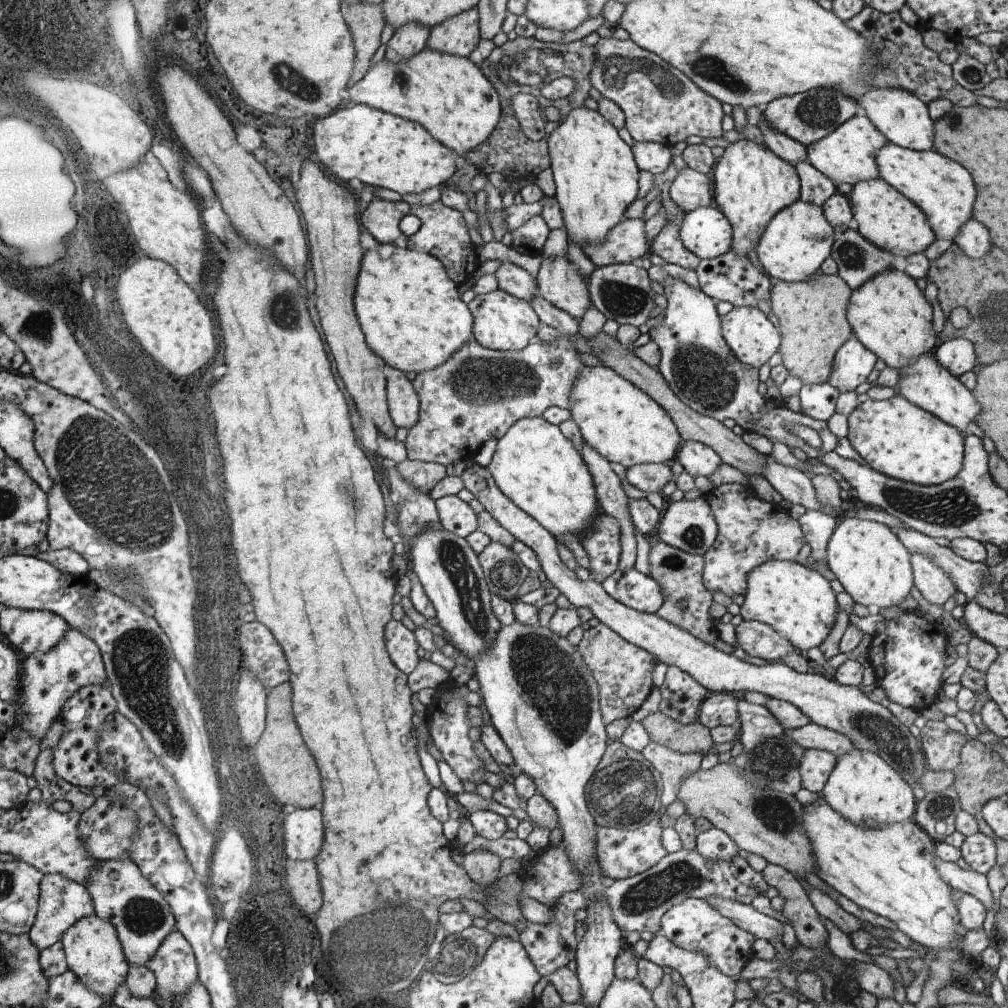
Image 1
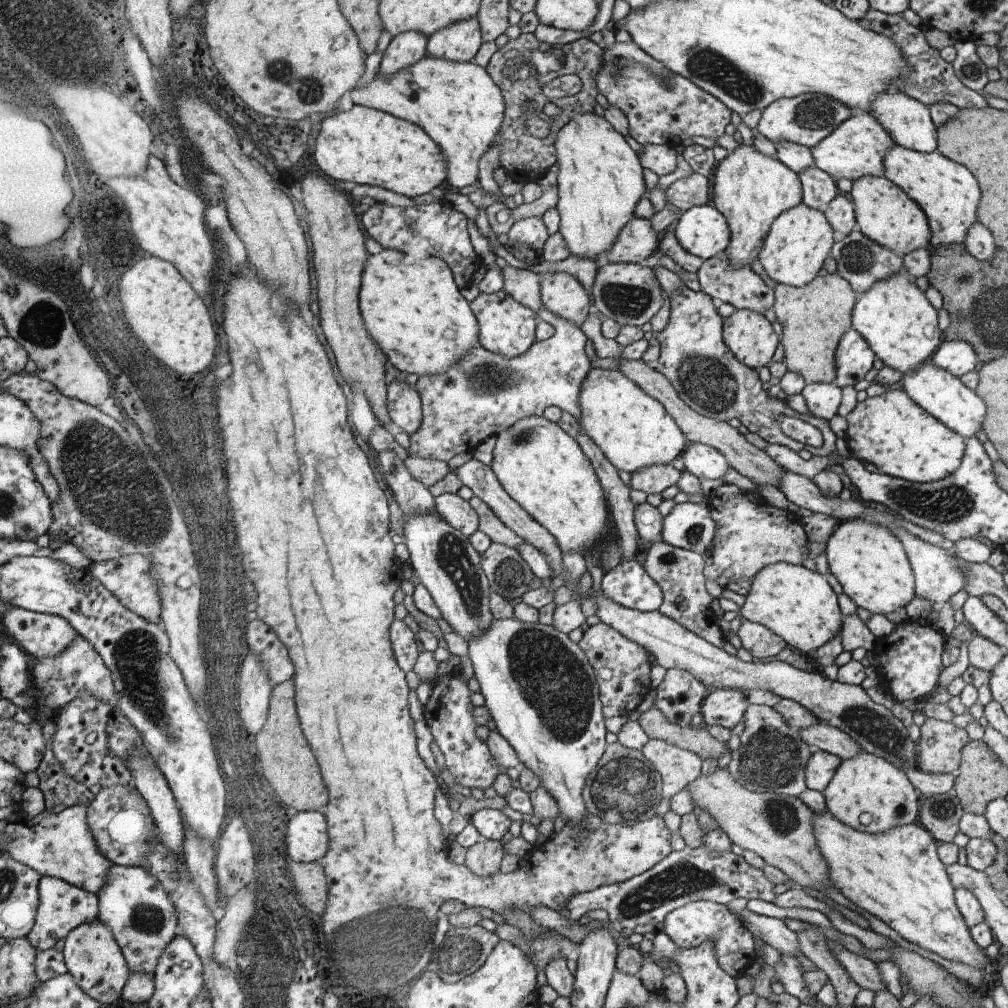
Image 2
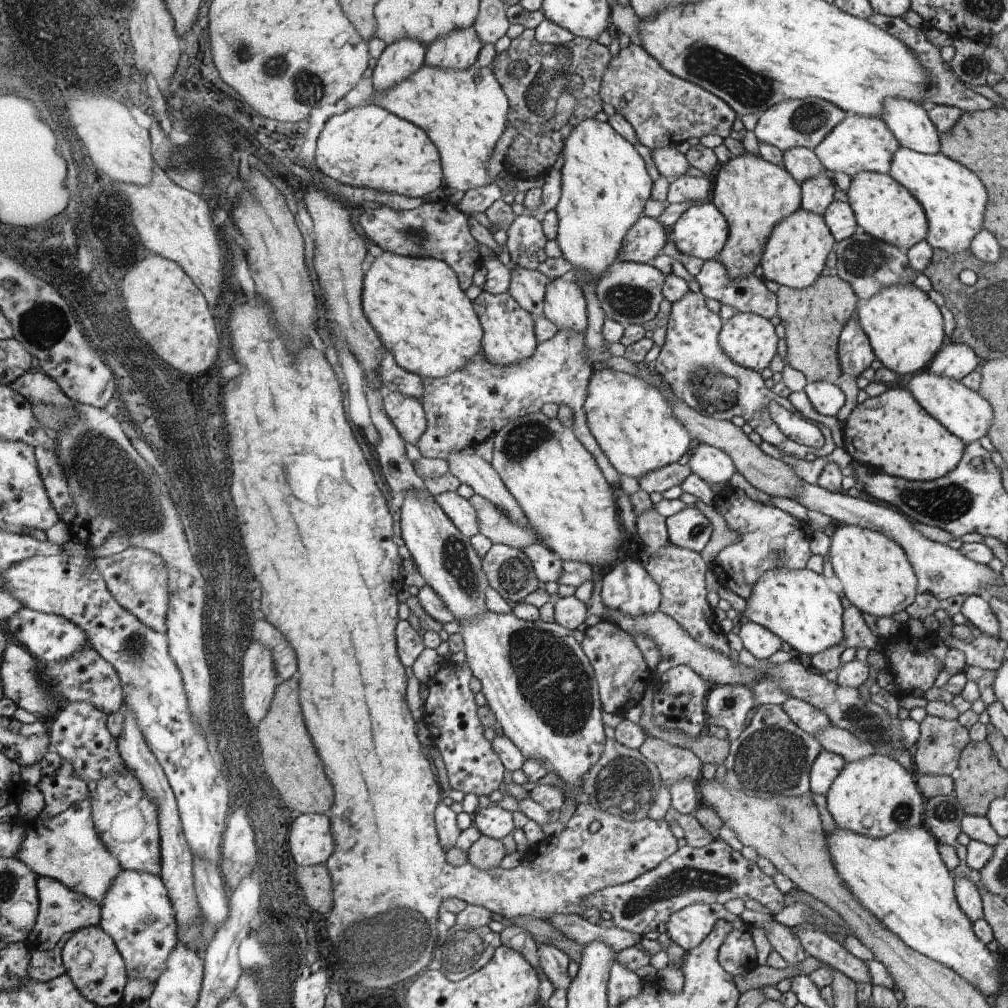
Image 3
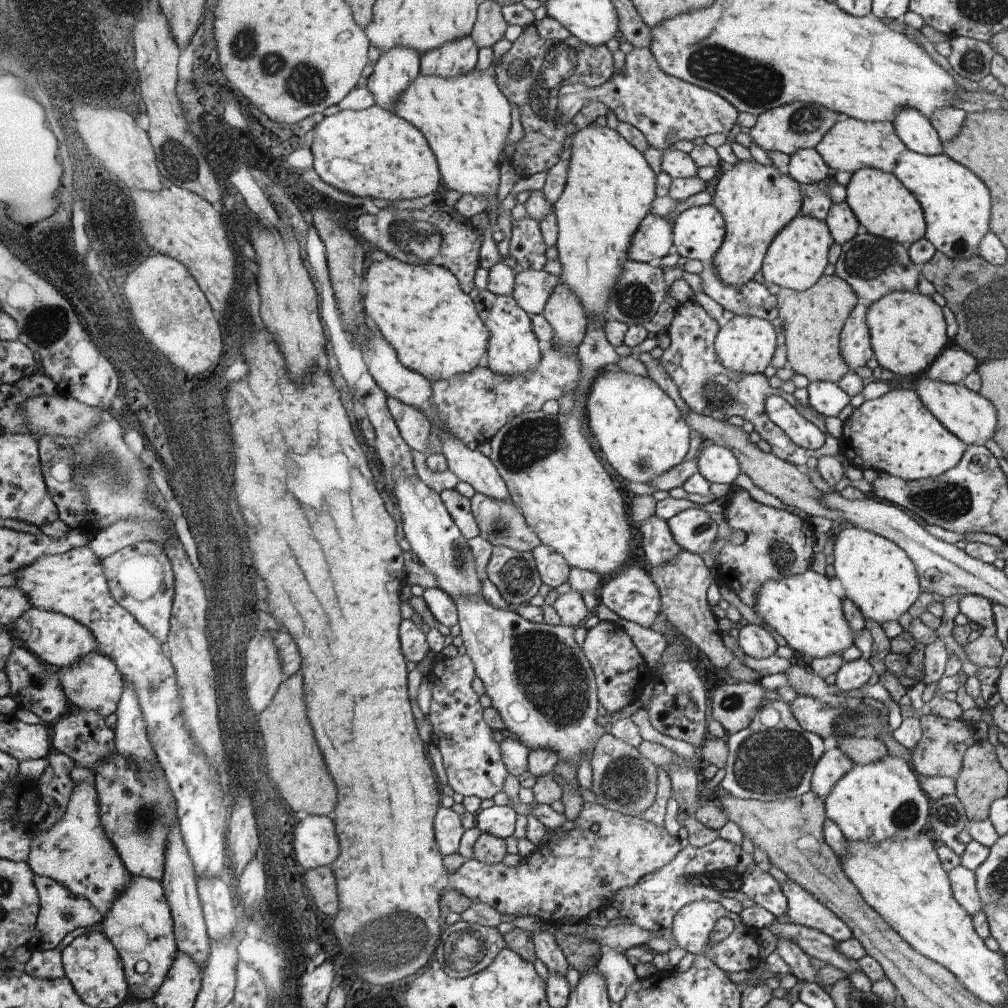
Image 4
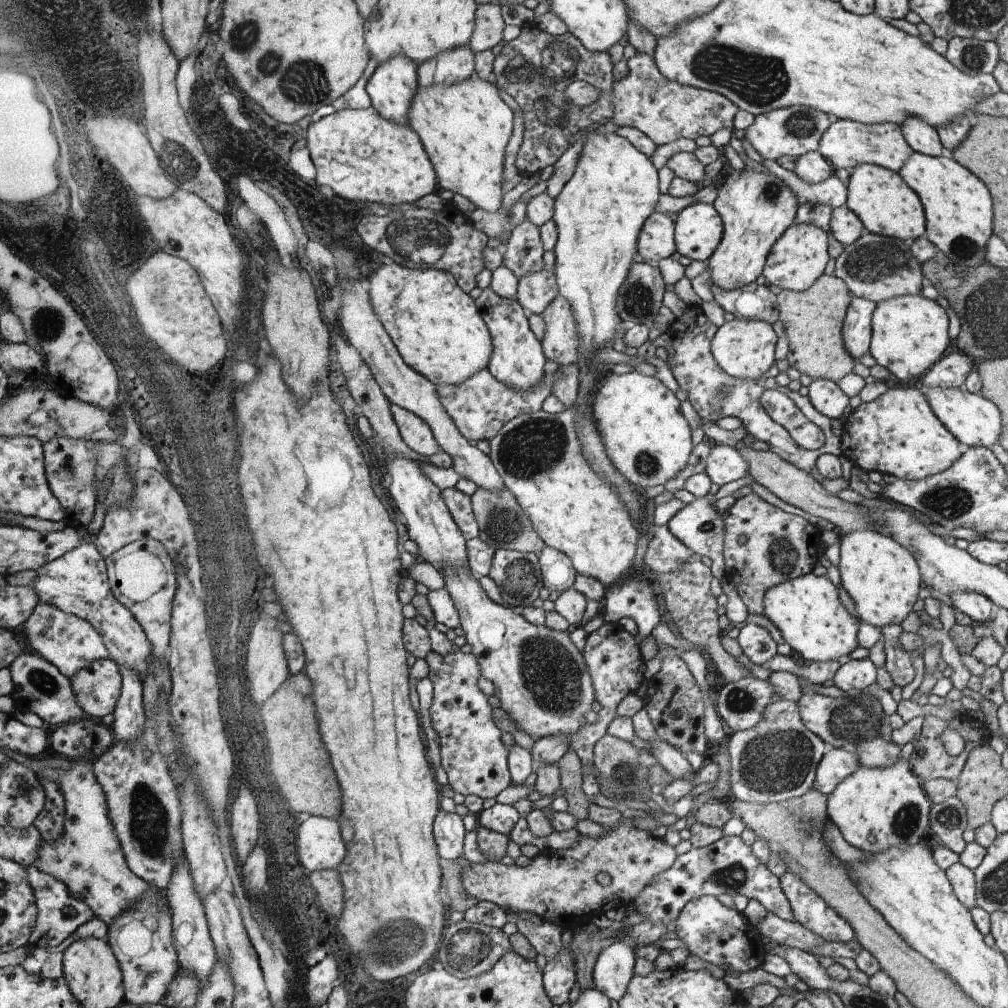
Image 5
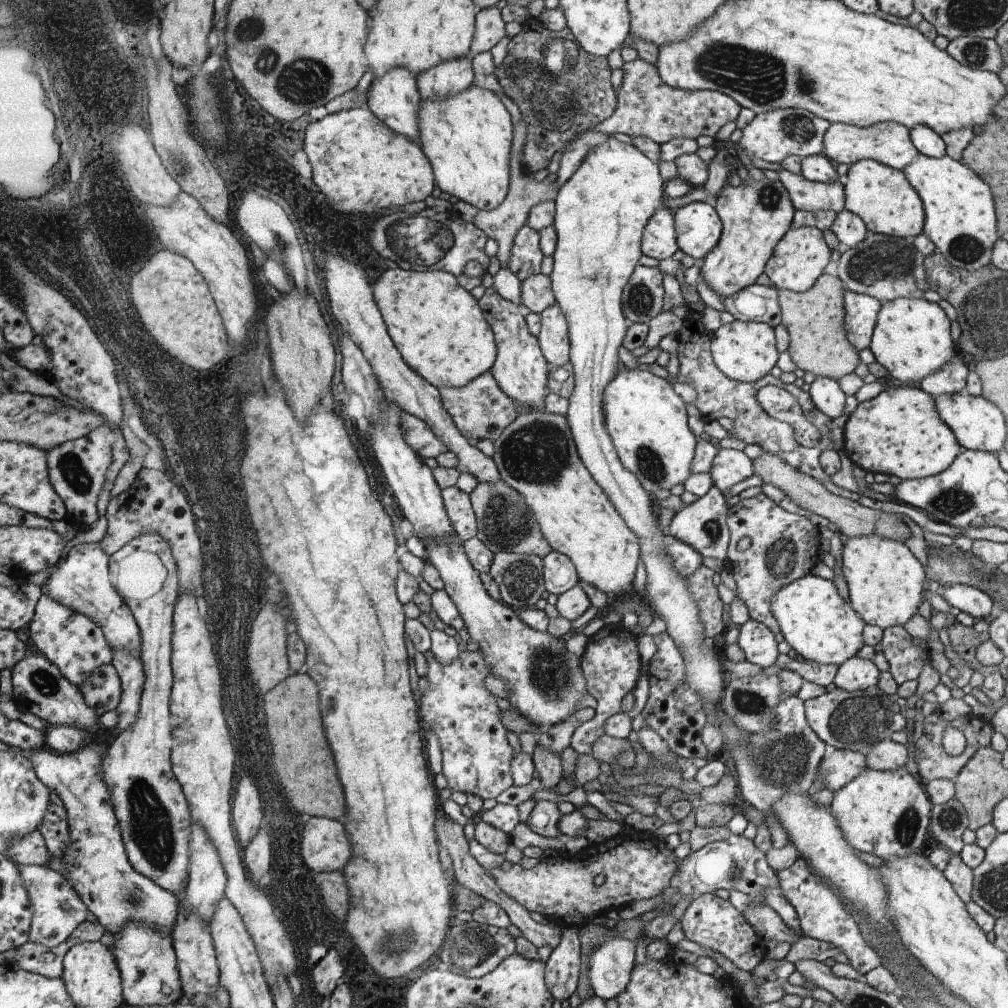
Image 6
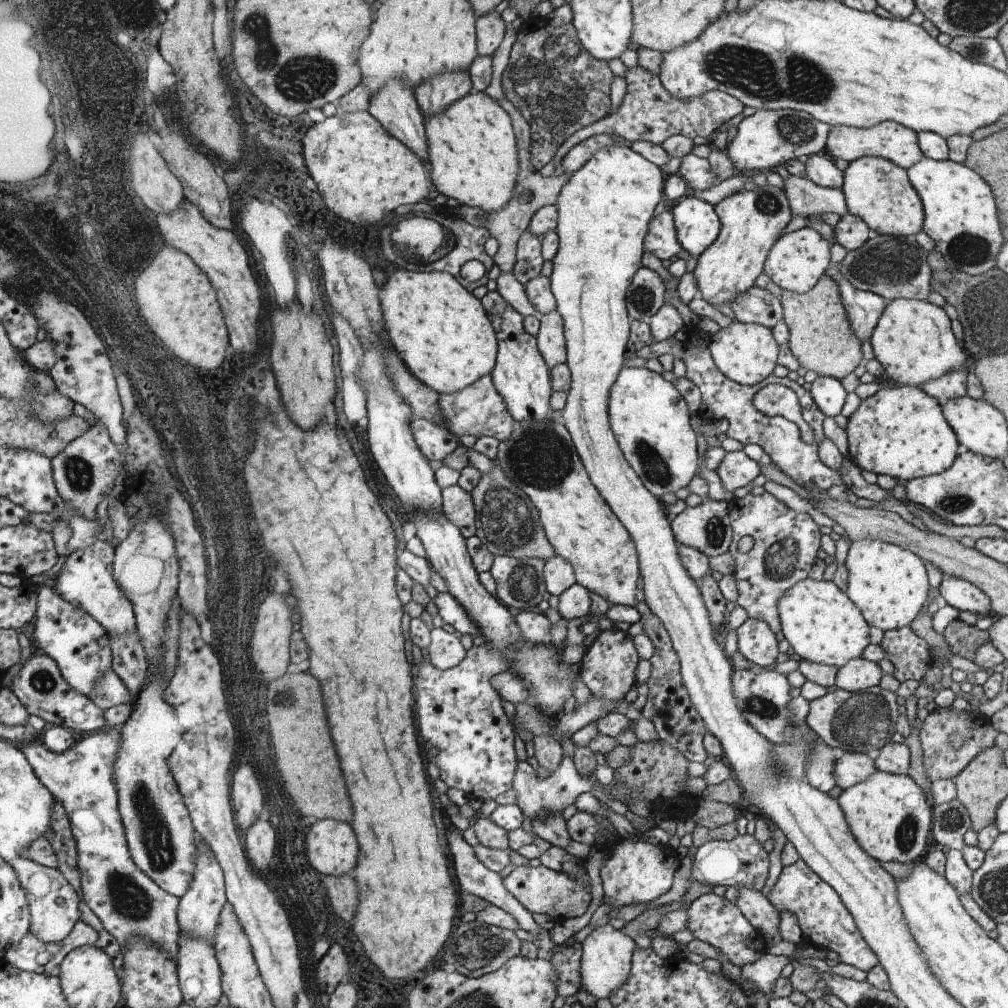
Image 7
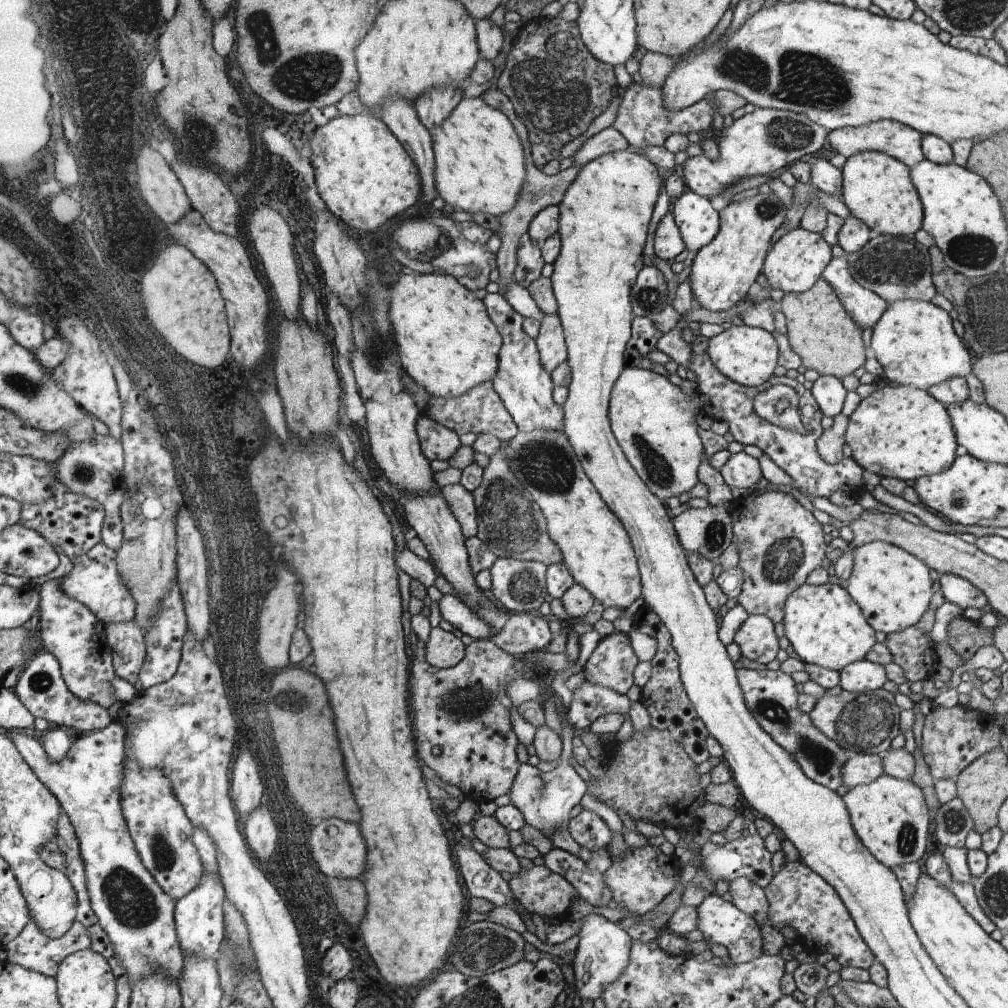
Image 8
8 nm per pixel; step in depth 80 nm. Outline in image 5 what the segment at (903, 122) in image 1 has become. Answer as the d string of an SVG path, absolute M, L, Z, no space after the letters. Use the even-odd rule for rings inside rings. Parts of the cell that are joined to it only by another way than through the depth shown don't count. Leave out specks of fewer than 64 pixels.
M918 117L906 119L901 124L901 133L916 152L931 157L942 157L947 154L937 130L924 119Z

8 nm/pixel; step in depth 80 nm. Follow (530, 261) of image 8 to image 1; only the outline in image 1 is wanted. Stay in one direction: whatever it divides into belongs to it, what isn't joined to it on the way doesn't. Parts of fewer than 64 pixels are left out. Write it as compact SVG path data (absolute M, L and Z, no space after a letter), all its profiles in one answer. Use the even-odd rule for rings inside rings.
M534 215L529 218L520 228L511 232L513 243L510 245L520 254L528 256L541 256L542 249L551 228L546 224L542 215Z

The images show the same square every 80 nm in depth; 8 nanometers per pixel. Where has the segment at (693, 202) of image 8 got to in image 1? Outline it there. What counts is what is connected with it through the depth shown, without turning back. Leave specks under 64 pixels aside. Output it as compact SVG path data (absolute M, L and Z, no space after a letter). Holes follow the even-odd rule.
M714 206L694 209L681 222L685 247L700 259L713 259L732 250L732 225L718 209Z

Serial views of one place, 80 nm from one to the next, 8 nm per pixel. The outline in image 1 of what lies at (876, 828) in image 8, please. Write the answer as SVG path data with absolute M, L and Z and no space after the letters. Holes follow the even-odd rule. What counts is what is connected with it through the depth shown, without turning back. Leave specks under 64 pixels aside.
M854 747L837 757L822 792L826 802L844 819L859 827L882 827L888 823L912 820L919 796L885 760L872 751Z

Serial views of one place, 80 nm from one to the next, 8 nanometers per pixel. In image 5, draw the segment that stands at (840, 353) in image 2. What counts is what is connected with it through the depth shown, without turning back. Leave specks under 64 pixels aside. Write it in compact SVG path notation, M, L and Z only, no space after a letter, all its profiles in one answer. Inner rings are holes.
M853 296L848 307L841 333L846 352L856 361L869 352L872 313L876 305L875 302Z

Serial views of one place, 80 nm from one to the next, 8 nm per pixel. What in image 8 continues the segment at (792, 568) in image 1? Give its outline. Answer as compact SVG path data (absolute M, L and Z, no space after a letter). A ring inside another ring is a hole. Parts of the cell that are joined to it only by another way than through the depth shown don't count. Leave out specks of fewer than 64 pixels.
M804 584L790 594L784 604L786 638L804 663L815 664L840 672L851 662L865 659L877 643L876 632L866 621L860 606L844 586Z

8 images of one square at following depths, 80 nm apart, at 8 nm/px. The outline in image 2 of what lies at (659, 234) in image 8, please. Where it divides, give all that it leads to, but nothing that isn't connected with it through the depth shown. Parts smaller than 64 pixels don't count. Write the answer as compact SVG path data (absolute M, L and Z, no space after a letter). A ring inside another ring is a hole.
M634 217L621 228L616 243L603 257L608 263L637 263L656 255L662 236L654 232L650 219Z

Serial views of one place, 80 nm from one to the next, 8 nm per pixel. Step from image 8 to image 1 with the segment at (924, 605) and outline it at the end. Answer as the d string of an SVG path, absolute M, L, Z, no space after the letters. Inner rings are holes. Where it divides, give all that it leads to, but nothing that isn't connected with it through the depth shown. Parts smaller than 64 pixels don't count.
M842 517L827 544L827 566L841 582L844 590L852 596L854 602L867 607L870 604L875 604L879 608L898 606L914 586L911 553L894 534L894 530L876 521Z

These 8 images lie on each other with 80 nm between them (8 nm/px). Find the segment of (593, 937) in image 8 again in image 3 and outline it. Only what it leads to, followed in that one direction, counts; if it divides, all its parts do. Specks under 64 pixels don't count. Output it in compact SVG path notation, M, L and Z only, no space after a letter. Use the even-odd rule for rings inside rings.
M617 960L614 961L609 976L610 1006L619 1007L624 1001L640 996L645 984L645 980L634 971L622 966Z

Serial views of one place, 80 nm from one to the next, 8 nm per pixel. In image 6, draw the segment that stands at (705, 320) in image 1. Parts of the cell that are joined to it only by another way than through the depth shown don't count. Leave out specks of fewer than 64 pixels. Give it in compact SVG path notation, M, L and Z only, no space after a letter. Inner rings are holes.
M690 311L677 334L679 346L677 355L679 358L679 371L676 379L686 382L696 390L696 398L693 404L700 410L699 418L703 422L712 422L722 416L727 416L734 421L734 427L730 430L735 438L743 440L747 444L759 444L763 450L785 460L792 468L798 469L804 474L815 478L818 482L830 480L841 469L840 456L837 445L830 439L831 418L820 412L813 404L810 393L796 387L794 383L786 384L778 377L770 373L753 383L745 383L728 378L714 362L711 353L711 332L707 332L703 326L702 315L696 311ZM774 384L791 392L797 401L803 406L806 418L818 427L822 436L818 446L808 448L798 444L795 439L793 428L784 421L771 417L761 406L756 398L758 389L766 385Z

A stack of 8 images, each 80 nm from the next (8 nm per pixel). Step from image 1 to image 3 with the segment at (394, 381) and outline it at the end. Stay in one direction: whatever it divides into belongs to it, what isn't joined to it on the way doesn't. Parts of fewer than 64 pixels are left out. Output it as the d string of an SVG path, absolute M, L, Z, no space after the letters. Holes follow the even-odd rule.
M388 391L383 397L383 409L404 441L418 442L427 425L420 399Z

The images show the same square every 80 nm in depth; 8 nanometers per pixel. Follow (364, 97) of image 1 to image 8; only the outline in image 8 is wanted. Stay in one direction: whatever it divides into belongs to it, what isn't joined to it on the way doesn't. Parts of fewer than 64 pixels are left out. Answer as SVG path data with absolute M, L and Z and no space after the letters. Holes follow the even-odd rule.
M481 97L464 98L450 114L450 118L432 130L434 157L437 170L434 181L437 194L454 210L467 213L484 213L496 218L507 214L517 204L518 194L524 185L526 173L526 154L516 128L499 109L488 106Z

